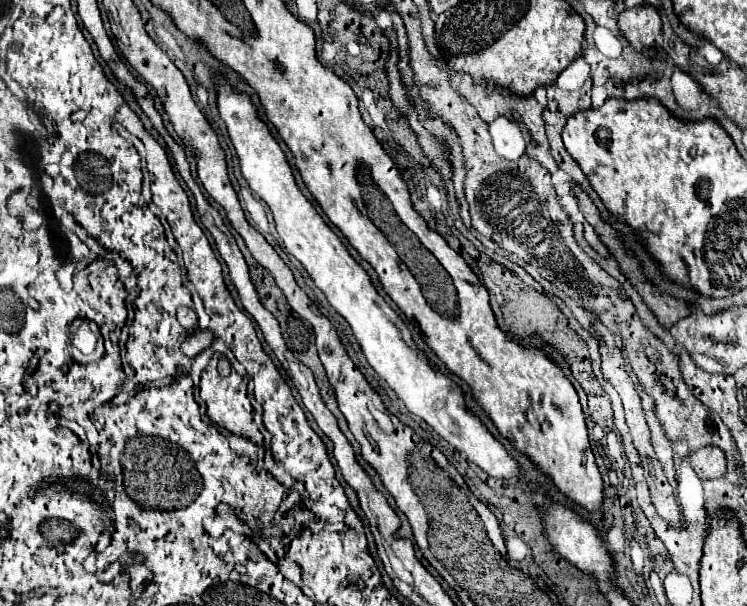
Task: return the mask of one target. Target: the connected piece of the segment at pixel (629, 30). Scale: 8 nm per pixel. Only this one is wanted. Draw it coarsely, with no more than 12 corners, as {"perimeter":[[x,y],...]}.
{"perimeter":[[654,6],[622,10],[618,28],[634,50],[654,46],[662,20]]}

